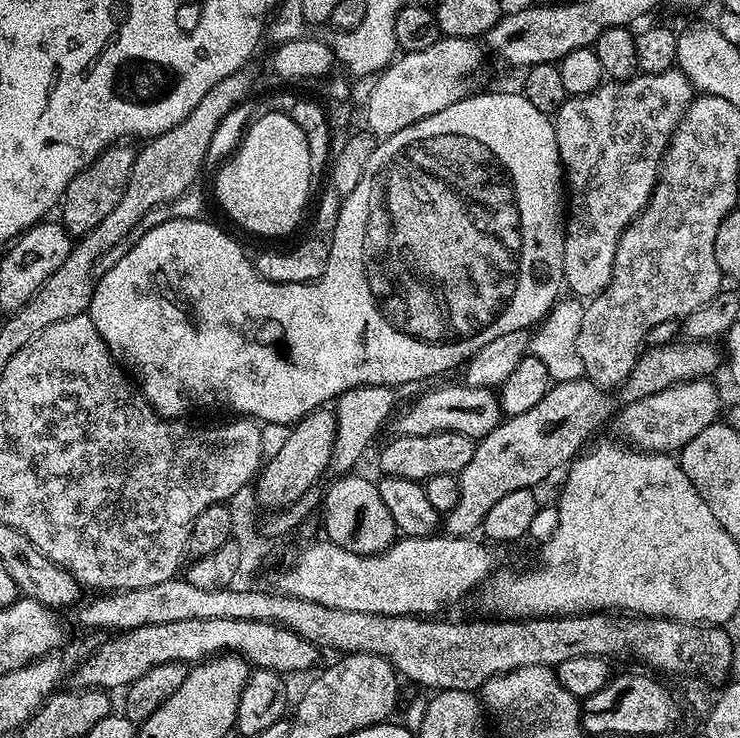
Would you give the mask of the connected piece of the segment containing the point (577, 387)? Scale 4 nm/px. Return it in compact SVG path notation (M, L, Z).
M585 377L570 382L557 381L537 406L503 419L497 428L490 430L490 434L479 437L474 458L470 458L468 465L458 473L458 506L447 512L442 520L447 535L471 537L475 533L472 531L483 525L490 506L505 494L523 488L535 489L543 480L555 477L560 467L571 465L593 439L592 434L611 414L613 417L616 405L611 396Z

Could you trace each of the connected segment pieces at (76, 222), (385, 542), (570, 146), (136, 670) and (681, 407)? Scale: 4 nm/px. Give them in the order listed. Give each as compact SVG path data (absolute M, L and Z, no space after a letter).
M117 142L109 146L105 152L90 166L86 166L66 186L62 197L62 207L59 209L59 219L73 237L79 238L85 232L92 232L103 222L106 214L118 206L122 194L128 185L130 170L136 161L137 149L131 148L131 143Z
M356 475L335 477L331 481L333 484L328 489L323 489L324 532L328 535L325 537L327 543L342 546L342 550L373 556L385 552L391 544L396 543L398 533L394 526L394 518L390 518L390 510L386 510L386 505L382 502L382 494L378 494L377 481Z
M674 67L662 74L640 72L628 80L598 85L585 96L569 96L554 114L554 134L566 181L566 223L564 225L564 283L576 296L591 298L603 292L612 280L614 254L632 219L648 205L672 132L694 99L690 78Z
M187 620L186 622L166 622L154 626L138 626L129 632L112 634L105 644L89 651L76 665L74 682L76 688L127 689L146 670L162 666L166 662L178 662L195 666L202 660L221 654L239 654L248 661L253 669L265 668L271 672L289 674L304 672L316 664L318 649L306 642L294 630L281 624L271 624L261 620Z
M701 378L686 381L684 383L674 384L668 389L660 390L656 394L650 394L649 397L642 397L638 401L632 401L624 404L619 409L620 432L625 441L631 447L641 452L663 452L665 454L679 453L680 449L690 442L690 438L698 438L706 426L717 423L720 412L720 392L711 384L712 380Z

